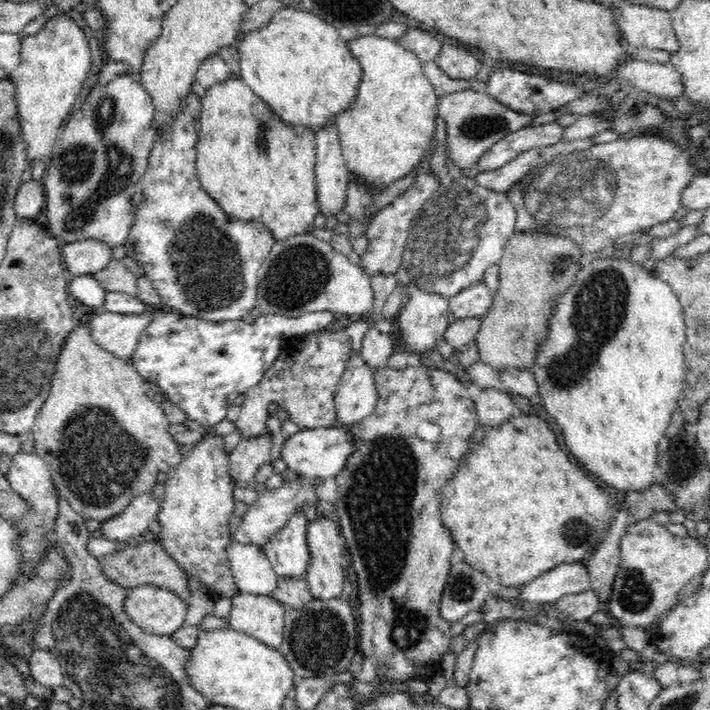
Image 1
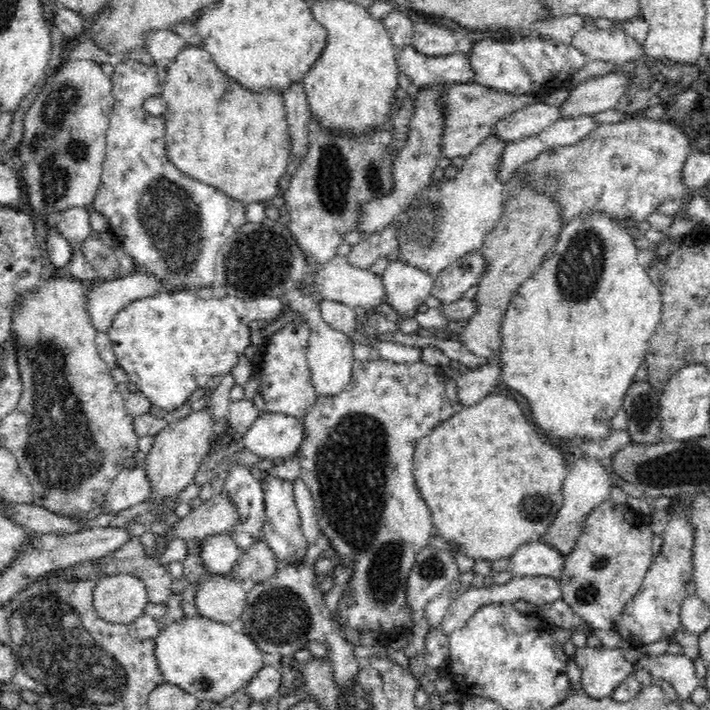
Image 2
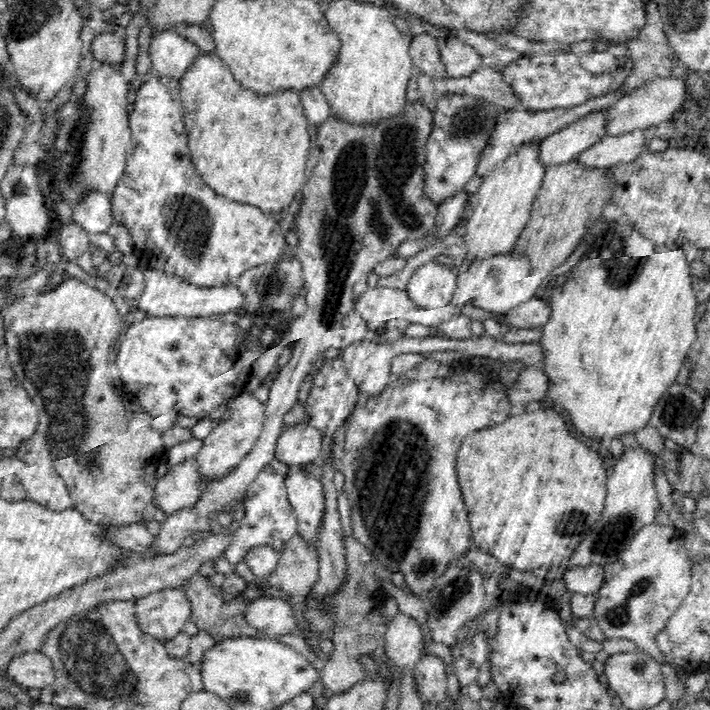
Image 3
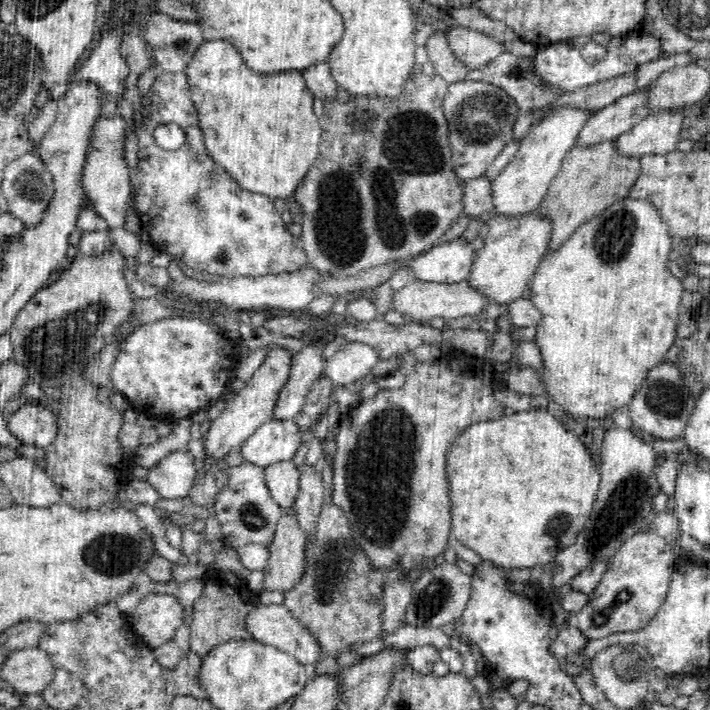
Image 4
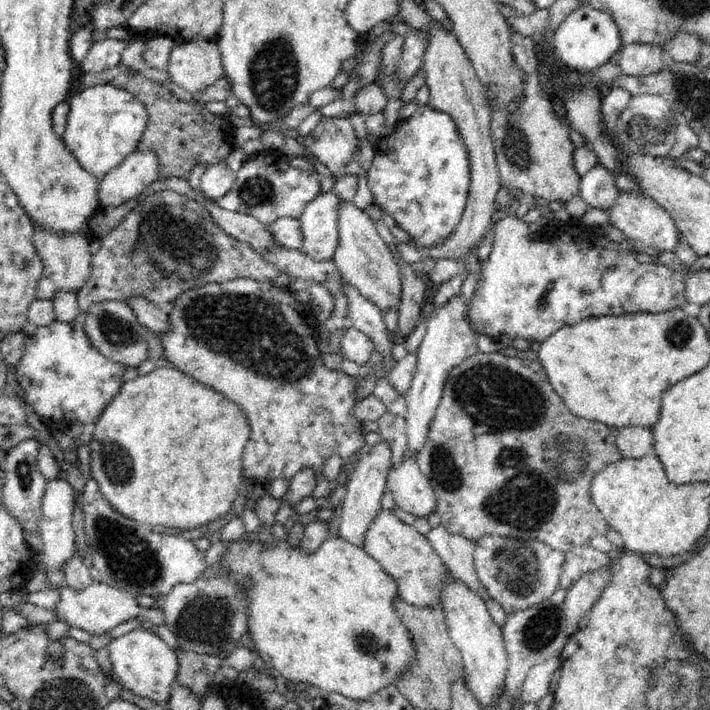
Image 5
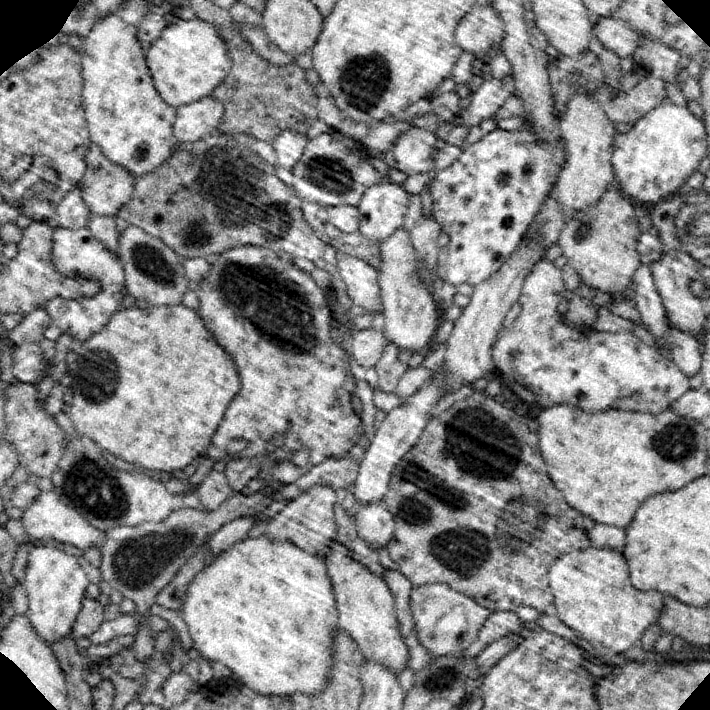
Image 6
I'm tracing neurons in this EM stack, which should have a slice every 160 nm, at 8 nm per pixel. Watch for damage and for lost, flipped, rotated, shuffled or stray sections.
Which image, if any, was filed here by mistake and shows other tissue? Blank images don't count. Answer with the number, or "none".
none

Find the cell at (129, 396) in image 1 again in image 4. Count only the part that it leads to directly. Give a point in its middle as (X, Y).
(63, 326)

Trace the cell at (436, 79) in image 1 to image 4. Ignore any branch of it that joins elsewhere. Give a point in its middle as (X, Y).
(516, 74)

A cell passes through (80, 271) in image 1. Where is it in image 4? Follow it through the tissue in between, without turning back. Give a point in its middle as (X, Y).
(107, 182)

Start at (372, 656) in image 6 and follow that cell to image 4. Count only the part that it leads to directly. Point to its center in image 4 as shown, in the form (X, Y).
(514, 247)

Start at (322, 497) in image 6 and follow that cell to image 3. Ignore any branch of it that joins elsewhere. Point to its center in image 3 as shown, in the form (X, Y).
(388, 309)

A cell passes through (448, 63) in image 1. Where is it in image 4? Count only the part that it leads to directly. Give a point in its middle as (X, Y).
(475, 49)

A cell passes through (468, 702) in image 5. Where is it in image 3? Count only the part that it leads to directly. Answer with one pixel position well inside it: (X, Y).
(559, 149)

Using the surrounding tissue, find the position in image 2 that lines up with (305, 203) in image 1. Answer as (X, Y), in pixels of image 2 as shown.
(272, 184)

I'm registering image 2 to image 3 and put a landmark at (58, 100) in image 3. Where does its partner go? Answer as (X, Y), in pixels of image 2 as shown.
(35, 80)

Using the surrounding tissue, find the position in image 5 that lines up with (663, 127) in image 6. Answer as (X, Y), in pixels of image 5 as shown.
(573, 39)

